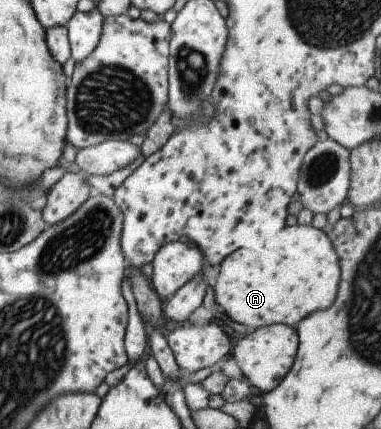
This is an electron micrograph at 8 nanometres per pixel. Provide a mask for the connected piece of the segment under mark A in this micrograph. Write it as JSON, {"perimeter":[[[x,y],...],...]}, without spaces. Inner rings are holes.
{"perimeter":[[[311,225],[290,230],[286,236],[288,248],[296,248],[290,256],[280,256],[276,246],[260,246],[258,252],[248,254],[240,248],[228,254],[220,264],[216,282],[212,287],[214,303],[233,322],[253,330],[272,324],[295,327],[310,312],[328,308],[334,302],[340,268],[338,256],[326,233]]]}

